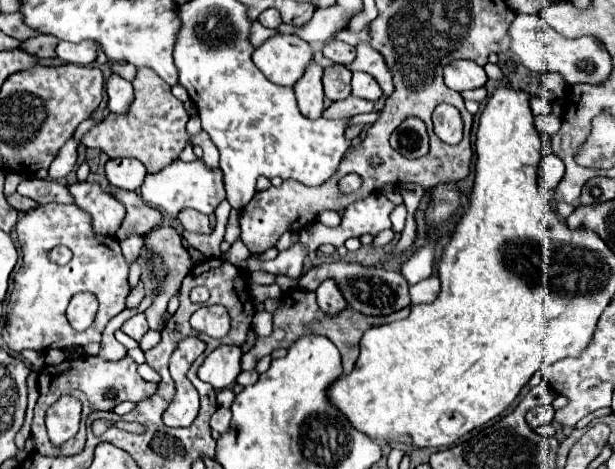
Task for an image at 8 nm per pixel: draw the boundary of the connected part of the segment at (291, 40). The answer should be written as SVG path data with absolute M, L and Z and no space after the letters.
M277 34L255 50L253 62L273 84L293 86L313 62L313 50L293 34Z

